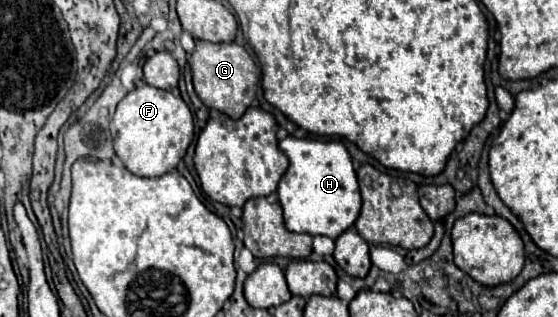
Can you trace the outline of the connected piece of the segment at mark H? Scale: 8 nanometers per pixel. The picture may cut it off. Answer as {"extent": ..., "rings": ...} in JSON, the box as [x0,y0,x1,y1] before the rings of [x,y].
{"extent":[277,135,361,239],"rings":[[[289,135],[279,141],[279,149],[289,157],[289,169],[277,189],[287,229],[337,239],[355,223],[361,209],[357,175],[345,145],[341,141],[297,139]]]}

